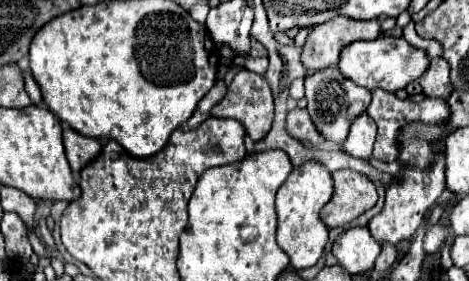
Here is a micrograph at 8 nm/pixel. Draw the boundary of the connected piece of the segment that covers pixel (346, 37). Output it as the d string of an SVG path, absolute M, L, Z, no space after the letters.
M333 18L331 22L311 28L303 46L301 62L307 70L323 70L337 66L343 46L355 40L375 40L381 32L379 20L355 22L353 18Z

